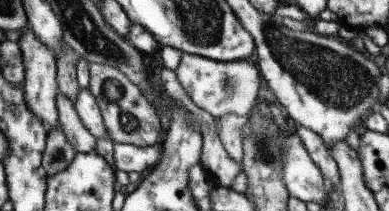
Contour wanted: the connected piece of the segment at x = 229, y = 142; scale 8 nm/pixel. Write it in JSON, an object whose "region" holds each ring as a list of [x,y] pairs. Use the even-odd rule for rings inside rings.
{"region":[[[234,113],[215,117],[217,135],[227,152],[227,155],[239,166],[242,165],[242,136],[241,131],[246,125],[246,117],[237,117]]]}

